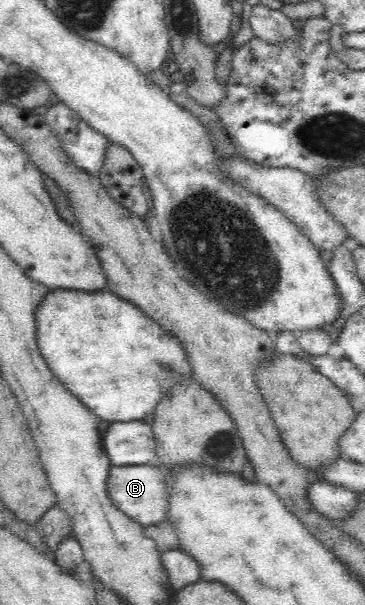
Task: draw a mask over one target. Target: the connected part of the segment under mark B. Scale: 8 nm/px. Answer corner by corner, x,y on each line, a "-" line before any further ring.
150,463
135,466
112,465
107,479
109,498
121,512
144,528
160,524
168,518
167,509
170,499
170,490
168,490
165,475
166,473
160,467

